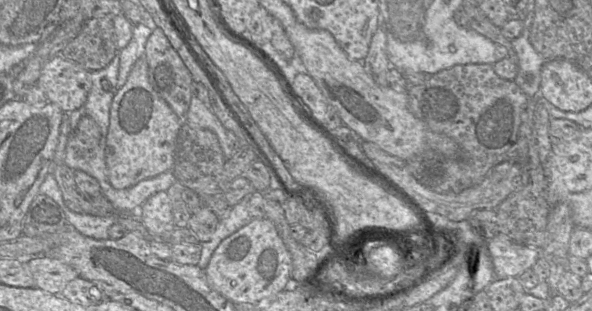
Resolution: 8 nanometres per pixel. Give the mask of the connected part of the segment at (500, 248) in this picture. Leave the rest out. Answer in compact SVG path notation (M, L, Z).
M500 233L487 241L487 250L495 279L517 278L541 257L540 250L515 243Z

